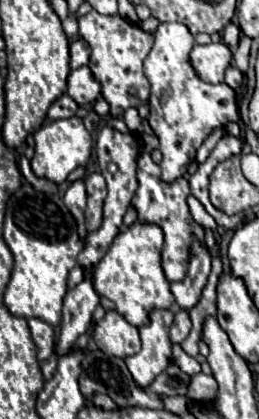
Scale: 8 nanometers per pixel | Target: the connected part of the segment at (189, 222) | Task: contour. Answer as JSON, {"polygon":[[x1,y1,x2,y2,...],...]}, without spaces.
{"polygon":[[142,153,138,159,138,191,132,197,132,207,138,213,138,221,154,223,164,231,164,249,162,249,162,269,168,281,180,281,188,271,190,243,200,241,204,245,204,227,198,225,188,211,188,181,182,177,174,183,166,183,160,177,160,167,152,161,148,153]]}

